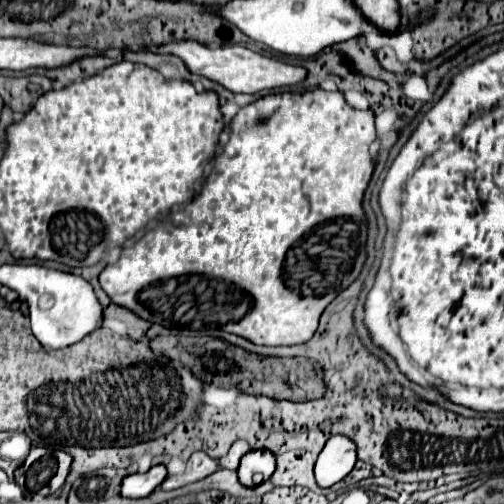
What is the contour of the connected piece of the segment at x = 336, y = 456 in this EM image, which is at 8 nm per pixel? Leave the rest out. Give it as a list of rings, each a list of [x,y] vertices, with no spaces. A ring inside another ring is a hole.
[[[343,435],[331,437],[315,463],[317,485],[327,489],[339,483],[343,477],[349,475],[355,461],[357,461],[357,453],[351,439],[345,439]]]

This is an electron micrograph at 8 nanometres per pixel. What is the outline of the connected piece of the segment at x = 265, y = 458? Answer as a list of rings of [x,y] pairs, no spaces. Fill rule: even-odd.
[[[249,451],[237,469],[243,487],[255,487],[273,475],[275,457],[269,451]]]

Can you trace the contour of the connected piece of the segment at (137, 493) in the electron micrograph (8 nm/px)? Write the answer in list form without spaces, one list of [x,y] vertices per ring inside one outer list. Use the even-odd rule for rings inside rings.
[[[155,465],[155,467],[151,467],[147,473],[129,475],[129,477],[123,479],[121,495],[123,495],[123,497],[133,497],[133,499],[149,497],[149,495],[155,491],[155,487],[159,487],[159,485],[163,483],[165,477],[167,477],[165,465]]]

